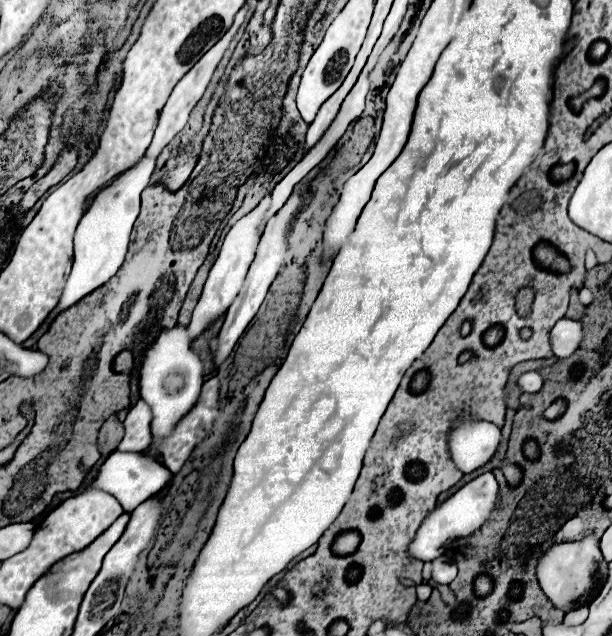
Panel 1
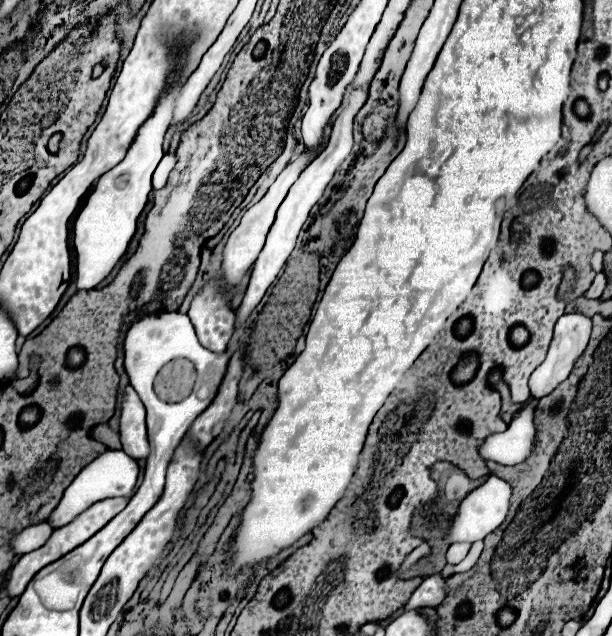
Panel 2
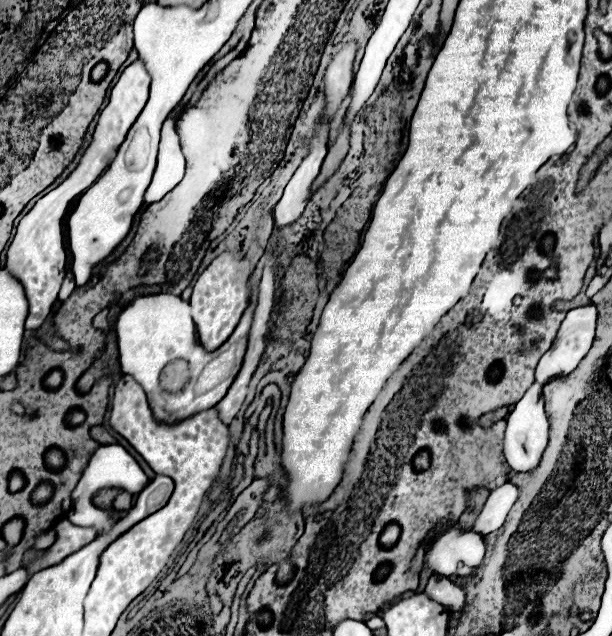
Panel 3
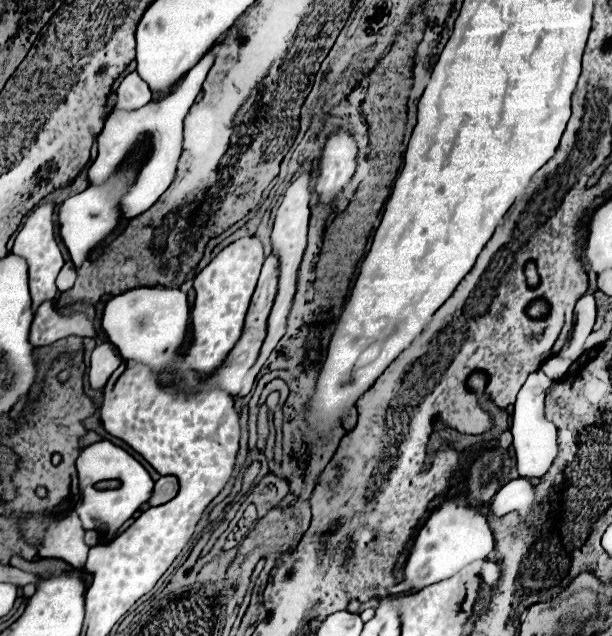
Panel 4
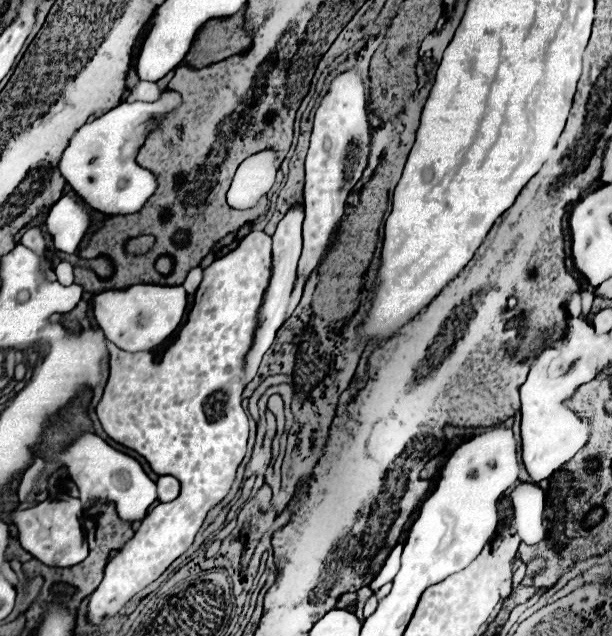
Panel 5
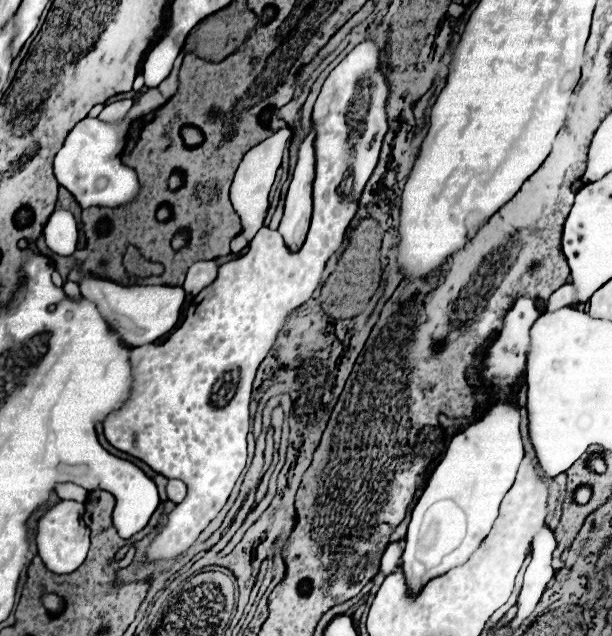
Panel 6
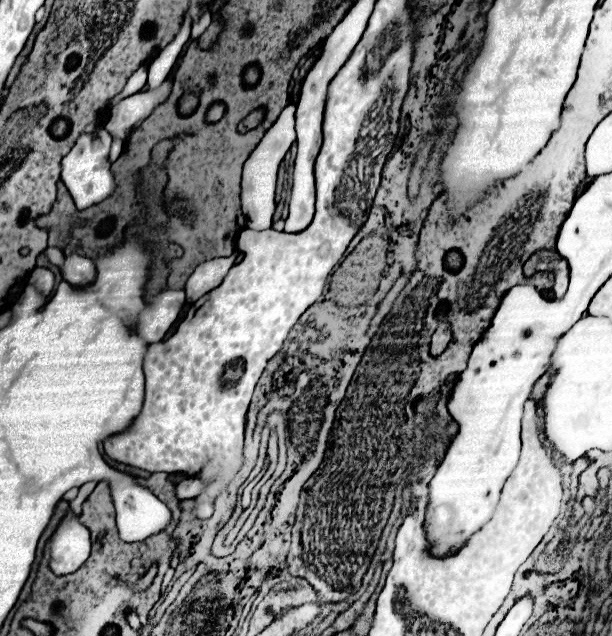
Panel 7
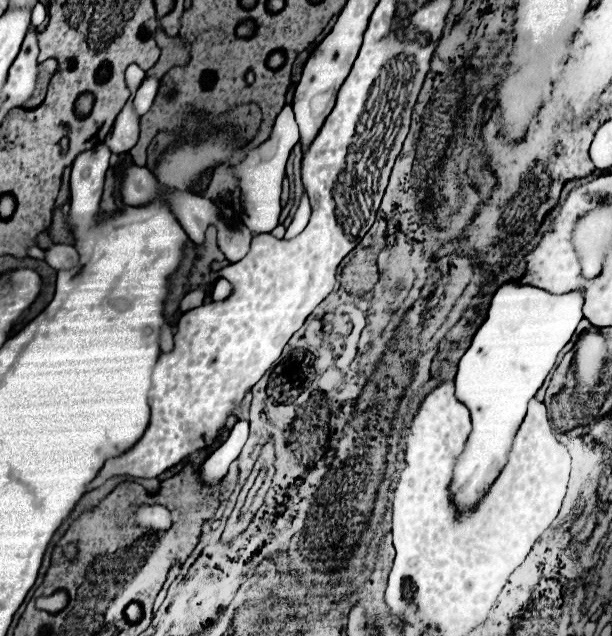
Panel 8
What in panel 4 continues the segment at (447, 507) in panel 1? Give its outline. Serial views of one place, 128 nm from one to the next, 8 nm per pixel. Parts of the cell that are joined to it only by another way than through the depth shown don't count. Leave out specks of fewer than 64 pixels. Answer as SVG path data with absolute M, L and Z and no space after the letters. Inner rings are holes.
M524 478L510 480L492 498L489 506L490 514L494 518L502 518L504 514L514 512L514 510L526 514L532 508L534 498L536 496L534 496L534 488L532 488L530 480L524 480Z

